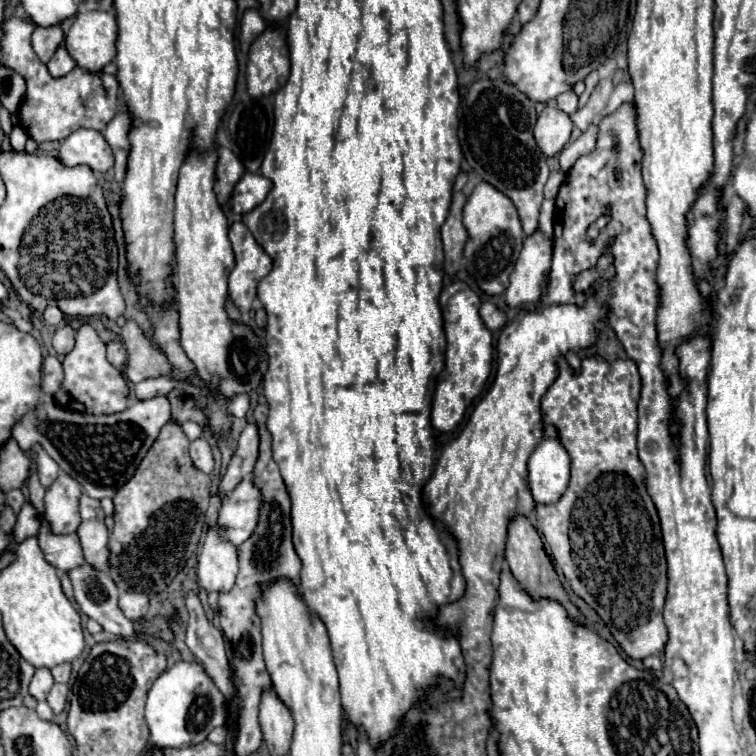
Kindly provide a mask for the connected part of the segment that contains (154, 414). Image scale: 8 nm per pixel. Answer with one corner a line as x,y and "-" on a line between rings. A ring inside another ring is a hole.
166,396
134,402
124,412
110,416
70,412
58,406
56,402
42,402
16,422
16,426
12,428
12,438
16,438
22,450
30,450
32,446
40,444
46,454
54,458
58,466
84,488
88,496
102,500
114,498
114,492
120,490
132,478
140,460
146,456
160,428
168,420
170,402
-
106,488
110,488
112,494
106,494

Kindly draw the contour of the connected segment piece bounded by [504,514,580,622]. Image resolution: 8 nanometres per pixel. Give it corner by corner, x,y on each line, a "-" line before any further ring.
516,514
510,520
510,524
508,524
508,538
506,538
506,554
504,556
506,556
506,562
508,562
510,570
512,570
512,574
516,576
516,580
520,582
520,586
530,592
530,596
534,596
534,598
554,598
554,600
560,600
564,604
564,608
568,608
568,614
576,622
580,622
576,608
566,598
566,592
564,592
564,588
562,588
562,584
558,580
558,574
554,572
552,560
544,552
544,546
542,546
542,540
540,540
536,528
528,522
528,518
524,514

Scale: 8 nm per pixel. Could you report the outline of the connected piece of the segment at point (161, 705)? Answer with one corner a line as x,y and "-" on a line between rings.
178,662
168,668
150,688
146,702
146,722
150,728
150,742
156,748
186,748
206,740
206,736
216,728
224,726
224,704
226,698
216,688
214,680
204,672
204,668
196,662

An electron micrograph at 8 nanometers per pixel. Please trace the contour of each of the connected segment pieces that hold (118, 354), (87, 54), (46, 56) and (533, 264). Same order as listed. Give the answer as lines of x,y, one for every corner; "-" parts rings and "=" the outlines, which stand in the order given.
110,342
108,344
108,362
116,368
122,368
126,366
128,362
128,352
126,352
126,346
122,342
=
82,12
66,34
66,50
88,72
100,72
116,56
118,28
108,12
=
60,26
34,28
34,32
32,32
32,48
44,64
52,58
52,54
56,52
56,48
60,46
62,40
64,40
64,34
62,34
=
540,230
524,238
520,260
516,262
516,268
510,276
510,286
506,288
506,304
510,308
540,300
544,290
544,278
550,272
550,260
552,242
546,240

